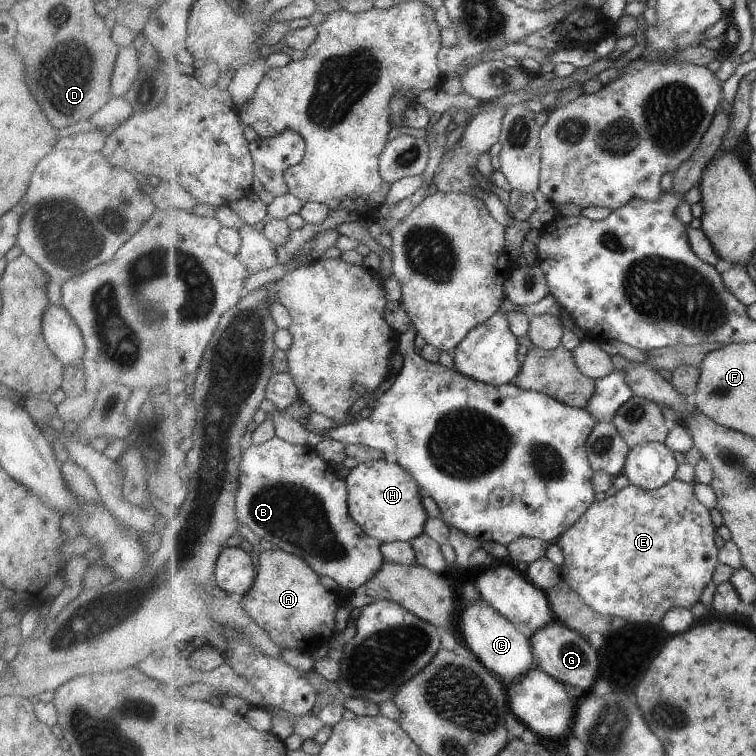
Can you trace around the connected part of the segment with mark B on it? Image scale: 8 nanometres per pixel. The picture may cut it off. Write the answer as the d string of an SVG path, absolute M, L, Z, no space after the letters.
M274 436L257 446L249 445L242 451L242 456L241 488L236 498L236 509L240 522L255 535L306 559L315 572L331 577L349 592L359 589L381 570L386 562L382 542L368 535L351 516L346 479L338 474L334 464L319 456L317 448L293 444Z

